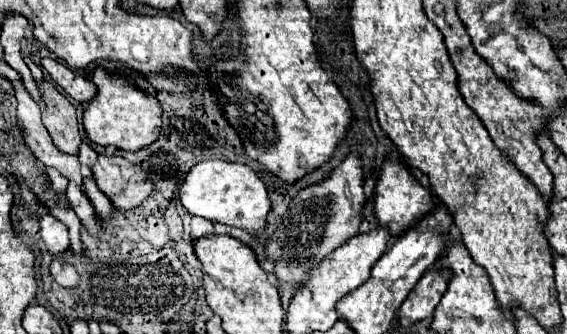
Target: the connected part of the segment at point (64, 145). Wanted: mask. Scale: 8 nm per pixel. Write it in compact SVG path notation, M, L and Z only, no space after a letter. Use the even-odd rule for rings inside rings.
M50 82L38 86L38 90L46 102L46 112L42 114L42 122L52 136L52 142L60 152L78 154L82 138L78 132L76 108Z

